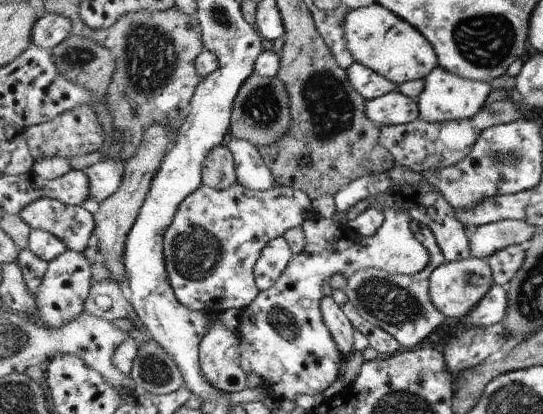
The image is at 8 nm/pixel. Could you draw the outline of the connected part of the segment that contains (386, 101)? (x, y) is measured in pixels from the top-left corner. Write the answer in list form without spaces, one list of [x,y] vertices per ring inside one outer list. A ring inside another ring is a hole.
[[[398,89],[368,100],[366,113],[379,127],[407,124],[419,118],[418,103]]]

